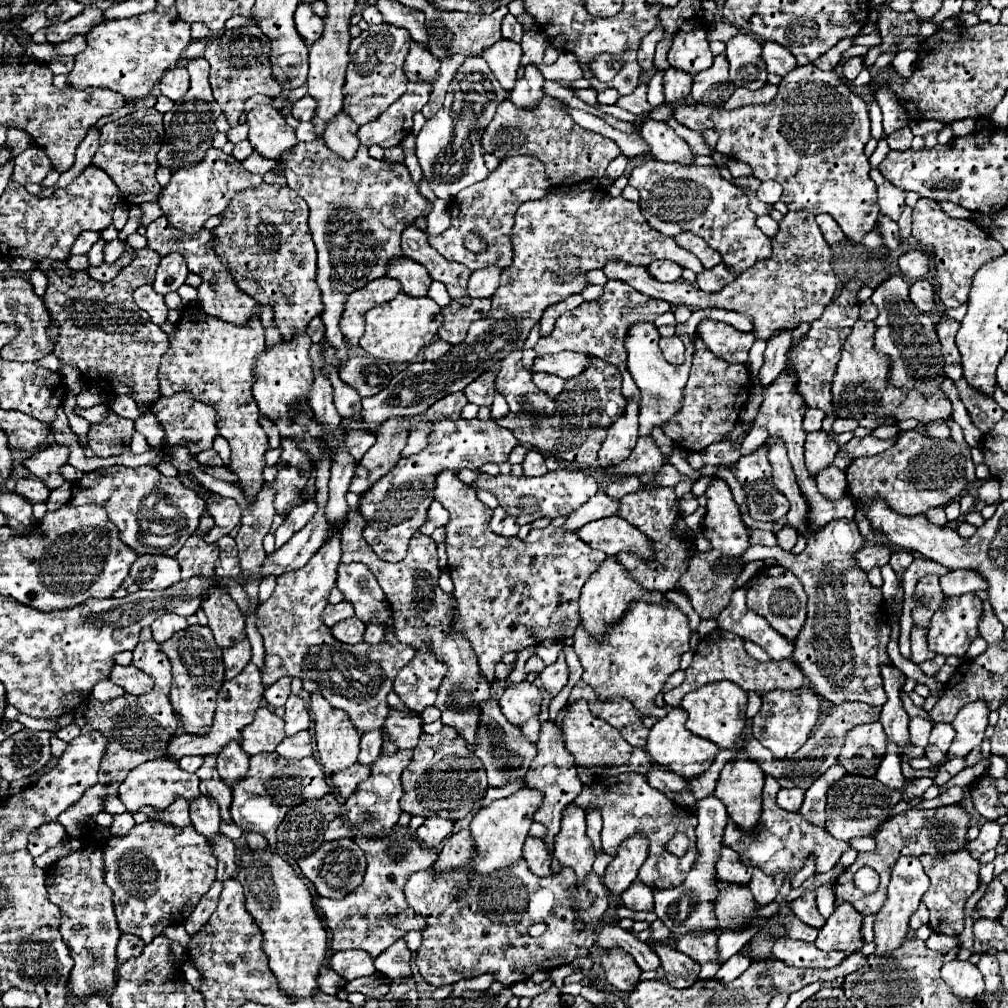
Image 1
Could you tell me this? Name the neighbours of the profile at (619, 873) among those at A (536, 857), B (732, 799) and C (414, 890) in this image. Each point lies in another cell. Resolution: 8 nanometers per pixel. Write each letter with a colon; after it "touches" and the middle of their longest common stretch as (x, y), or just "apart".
A: apart
B: apart
C: touches (606, 887)

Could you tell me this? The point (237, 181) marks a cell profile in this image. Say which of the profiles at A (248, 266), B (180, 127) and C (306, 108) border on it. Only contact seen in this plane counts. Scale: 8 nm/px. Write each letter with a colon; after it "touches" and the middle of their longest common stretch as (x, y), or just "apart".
A: touches (242, 191)
B: touches (196, 164)
C: apart

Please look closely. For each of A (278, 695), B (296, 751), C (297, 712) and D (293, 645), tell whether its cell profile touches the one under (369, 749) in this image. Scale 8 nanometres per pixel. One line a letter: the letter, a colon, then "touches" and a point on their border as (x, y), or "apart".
A: apart
B: apart
C: apart
D: touches (372, 730)

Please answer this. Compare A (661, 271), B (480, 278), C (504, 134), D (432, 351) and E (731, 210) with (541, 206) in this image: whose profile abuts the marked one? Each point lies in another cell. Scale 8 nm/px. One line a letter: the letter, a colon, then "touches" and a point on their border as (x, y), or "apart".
A: touches (669, 260)
B: touches (497, 285)
C: touches (565, 184)
D: touches (441, 357)
E: touches (650, 224)

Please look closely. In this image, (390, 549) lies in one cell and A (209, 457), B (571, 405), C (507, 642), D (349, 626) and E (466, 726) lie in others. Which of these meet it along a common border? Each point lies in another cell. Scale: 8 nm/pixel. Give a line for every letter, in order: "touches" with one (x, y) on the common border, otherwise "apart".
A: apart
B: touches (508, 429)
C: touches (435, 475)
D: apart
E: touches (371, 546)

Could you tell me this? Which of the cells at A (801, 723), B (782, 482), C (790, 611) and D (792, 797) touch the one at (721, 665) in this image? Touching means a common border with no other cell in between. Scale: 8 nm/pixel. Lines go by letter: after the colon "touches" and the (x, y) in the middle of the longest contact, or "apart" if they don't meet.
A: touches (784, 690)
B: touches (801, 670)
C: apart
D: apart

